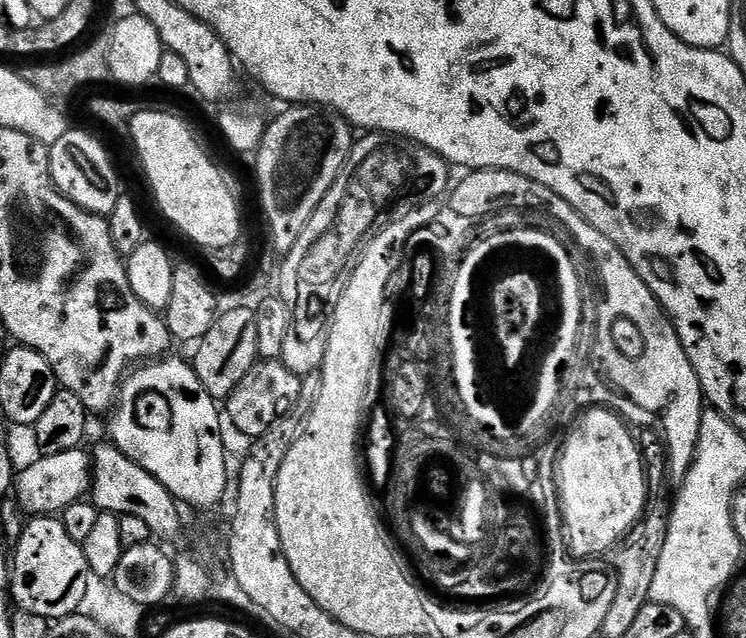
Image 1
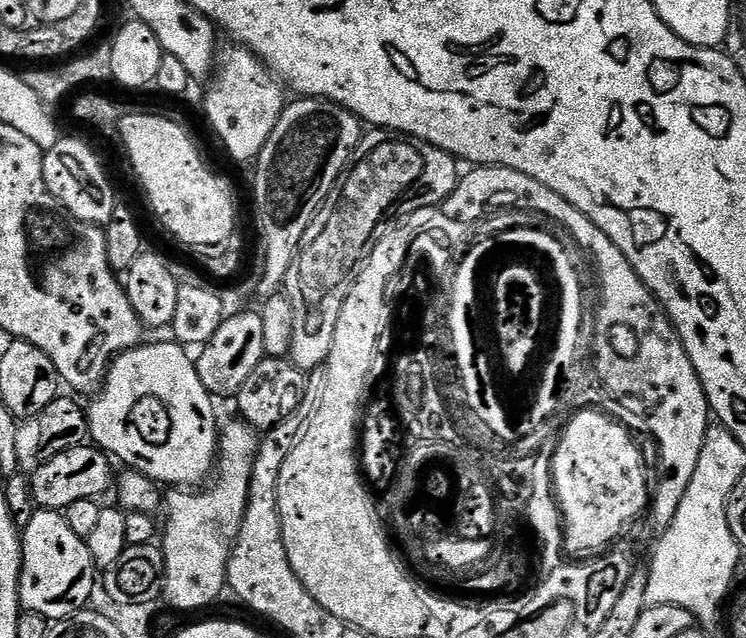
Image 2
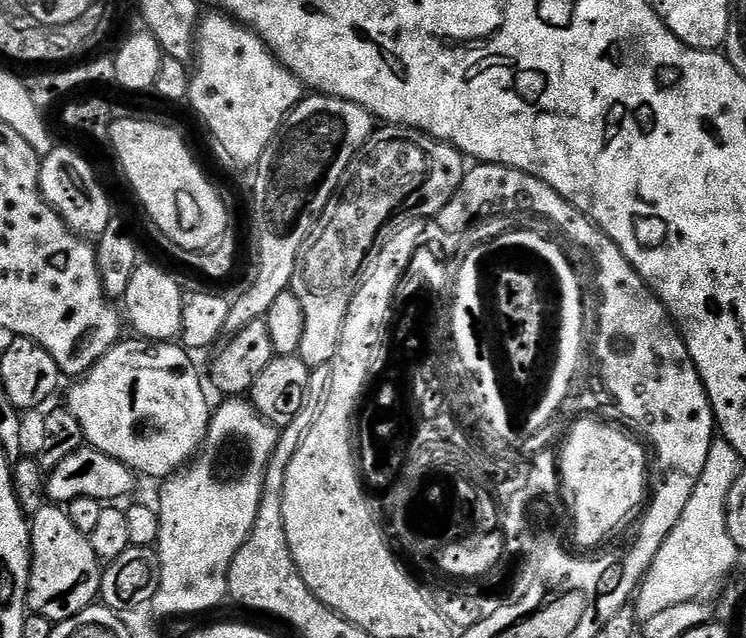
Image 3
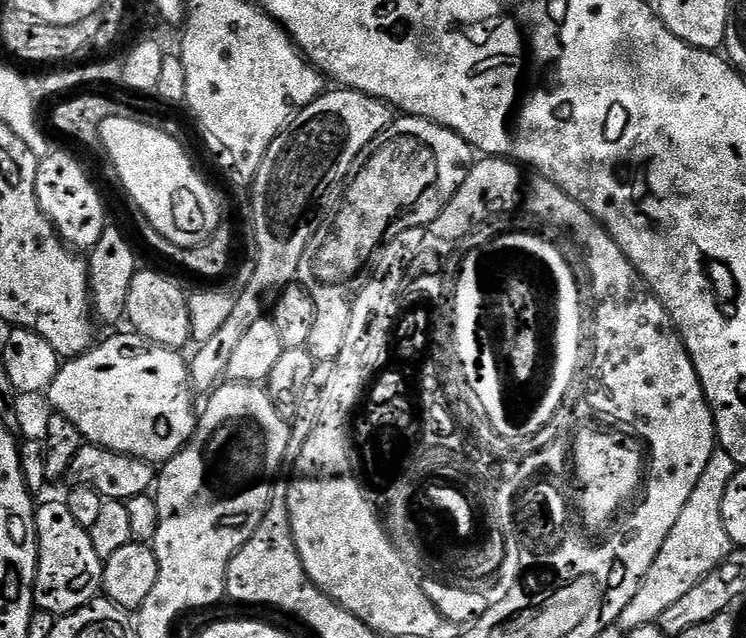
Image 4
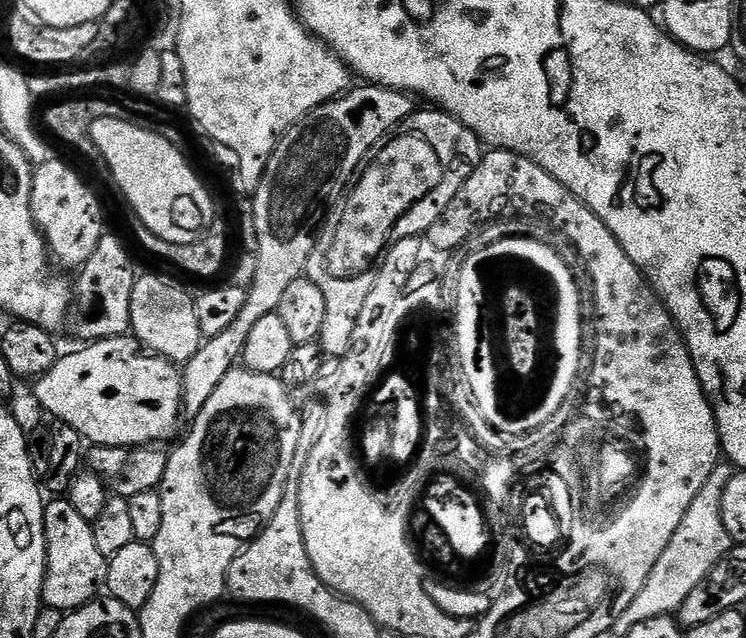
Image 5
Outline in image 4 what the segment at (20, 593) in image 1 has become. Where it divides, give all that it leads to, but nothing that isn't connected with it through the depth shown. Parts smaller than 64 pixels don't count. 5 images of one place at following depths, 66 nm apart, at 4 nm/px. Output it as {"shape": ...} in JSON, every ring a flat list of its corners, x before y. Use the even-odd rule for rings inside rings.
{"shape":[[63,499,40,504,36,510,36,541,38,542,38,562,36,581,32,587,35,607,41,612,49,612,57,618,87,606,91,600,101,595,104,582,104,561,94,551,87,528,78,526,67,503]]}

